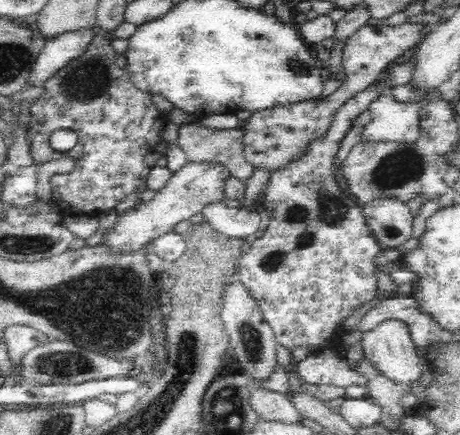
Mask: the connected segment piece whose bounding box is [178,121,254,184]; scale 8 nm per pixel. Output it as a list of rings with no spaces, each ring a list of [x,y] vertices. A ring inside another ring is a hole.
[[[196,122],[180,125],[178,145],[186,153],[188,162],[208,162],[212,167],[220,166],[226,168],[230,176],[238,178],[246,183],[252,176],[254,167],[246,161],[243,145],[243,127],[232,128],[232,130],[216,130],[202,126]]]

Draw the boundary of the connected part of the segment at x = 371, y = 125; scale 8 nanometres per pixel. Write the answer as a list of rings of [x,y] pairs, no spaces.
[[[391,92],[376,97],[368,106],[372,120],[362,129],[366,142],[412,143],[418,138],[418,110],[427,103],[396,102]]]

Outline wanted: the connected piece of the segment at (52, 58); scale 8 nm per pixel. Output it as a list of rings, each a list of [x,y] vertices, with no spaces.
[[[80,28],[47,39],[32,67],[25,88],[29,85],[42,85],[56,70],[60,70],[68,64],[68,61],[79,57],[88,48],[94,35],[92,29]]]

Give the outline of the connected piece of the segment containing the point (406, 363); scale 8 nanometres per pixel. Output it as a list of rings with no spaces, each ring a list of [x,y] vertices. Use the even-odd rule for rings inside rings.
[[[393,318],[384,320],[376,325],[376,328],[363,334],[361,345],[365,357],[372,361],[376,370],[379,370],[390,380],[409,385],[412,381],[421,378],[422,359],[417,354],[417,348],[413,343],[408,325],[402,320],[394,320]]]

